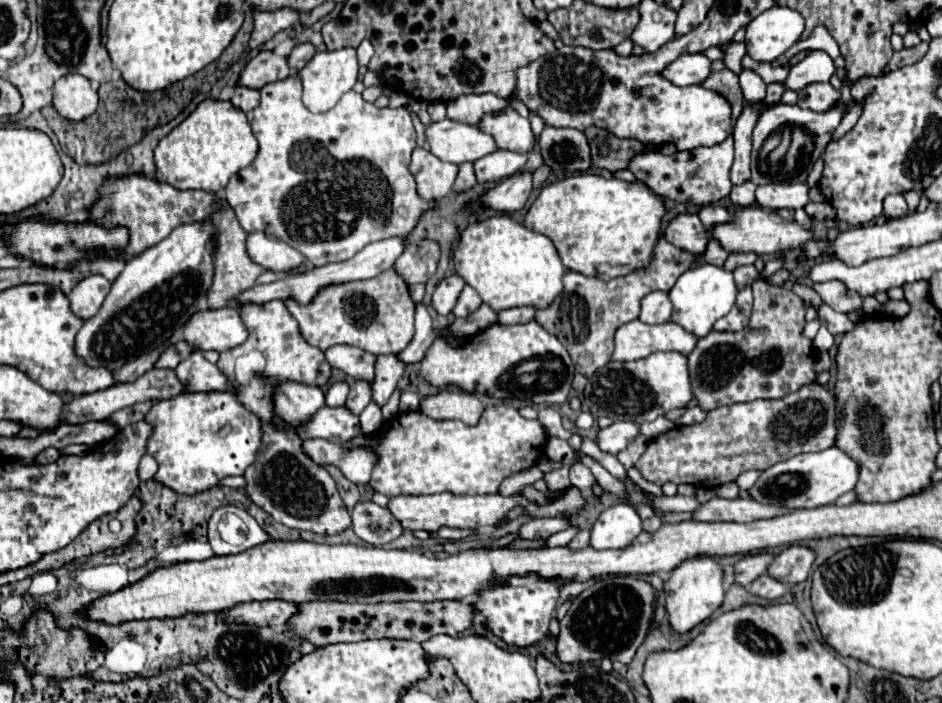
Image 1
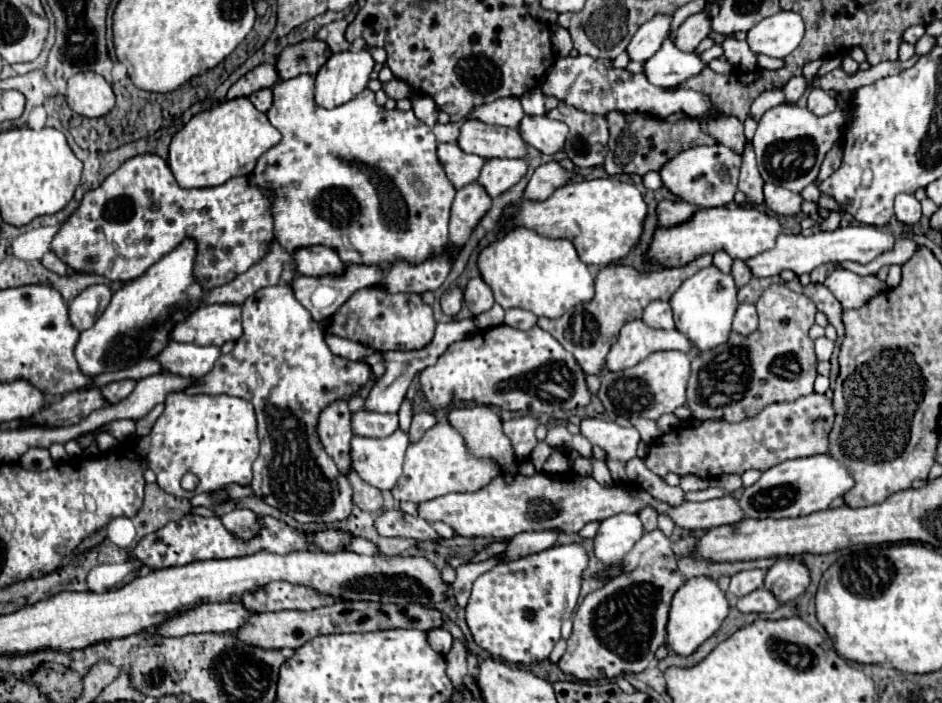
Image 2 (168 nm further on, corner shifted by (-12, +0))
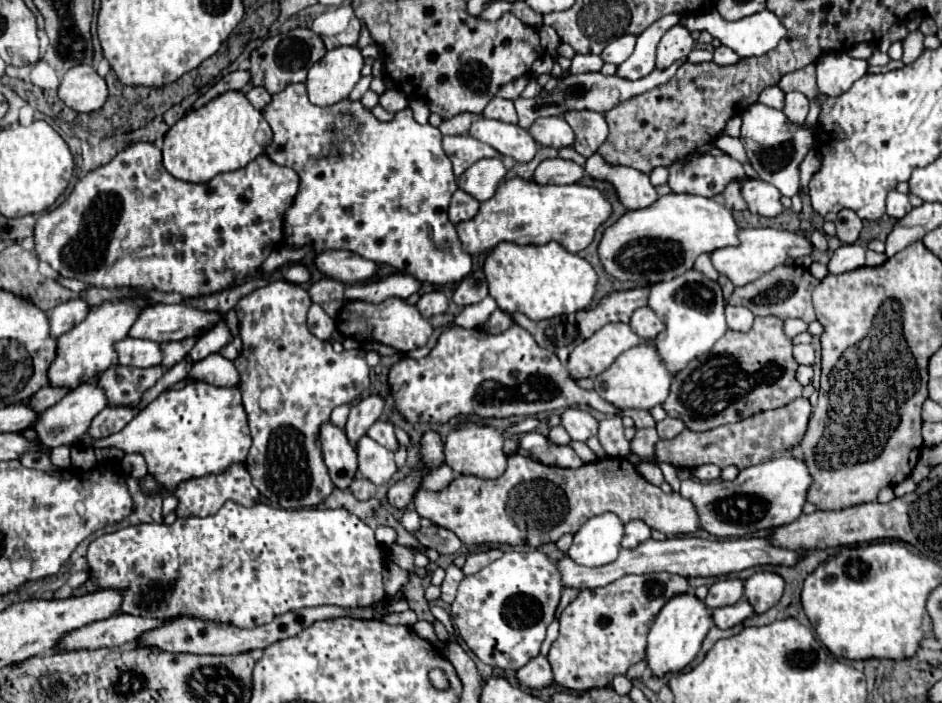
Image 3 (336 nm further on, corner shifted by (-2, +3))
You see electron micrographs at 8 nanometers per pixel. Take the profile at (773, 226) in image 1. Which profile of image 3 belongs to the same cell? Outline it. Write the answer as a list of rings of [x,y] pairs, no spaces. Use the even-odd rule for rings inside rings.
[[[668,193],[646,209],[626,211],[614,225],[606,227],[598,245],[598,257],[604,269],[618,281],[636,281],[640,285],[660,283],[690,271],[702,253],[738,245],[738,231],[740,227],[732,211],[724,205],[708,197]]]

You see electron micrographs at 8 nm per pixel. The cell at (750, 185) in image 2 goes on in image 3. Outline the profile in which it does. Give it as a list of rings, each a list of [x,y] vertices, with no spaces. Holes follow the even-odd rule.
[[[732,181],[722,195],[724,195],[726,209],[730,209],[730,211],[742,211],[742,209],[746,209],[746,201],[740,195],[740,183],[738,181]]]

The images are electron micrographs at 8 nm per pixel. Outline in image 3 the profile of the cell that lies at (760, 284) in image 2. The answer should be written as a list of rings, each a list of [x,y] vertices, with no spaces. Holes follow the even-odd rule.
[[[778,265],[770,273],[764,273],[760,279],[756,279],[744,287],[736,287],[730,297],[730,305],[742,305],[758,317],[764,317],[764,315],[774,315],[780,319],[796,317],[796,319],[810,323],[816,319],[814,307],[812,307],[812,291],[818,283],[820,283],[820,279],[816,279],[806,267]]]

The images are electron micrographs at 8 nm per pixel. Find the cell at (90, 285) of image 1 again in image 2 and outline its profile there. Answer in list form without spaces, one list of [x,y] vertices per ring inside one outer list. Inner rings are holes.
[[[106,284],[88,286],[70,302],[70,322],[82,332],[90,328],[100,312],[108,306],[112,298],[112,290]]]

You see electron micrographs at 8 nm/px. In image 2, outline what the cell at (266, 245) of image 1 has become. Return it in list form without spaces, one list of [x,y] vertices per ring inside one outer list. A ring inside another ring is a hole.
[[[308,246],[296,248],[290,254],[294,266],[304,276],[326,276],[326,274],[342,274],[346,264],[338,258],[338,254],[326,246]]]

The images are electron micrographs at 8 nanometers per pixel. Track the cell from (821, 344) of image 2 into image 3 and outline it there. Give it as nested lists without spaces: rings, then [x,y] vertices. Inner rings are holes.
[[[796,345],[794,359],[798,365],[812,365],[814,363],[814,349],[812,345]]]

